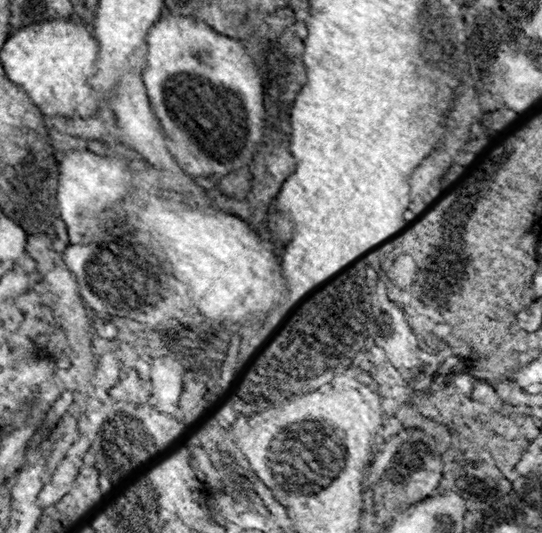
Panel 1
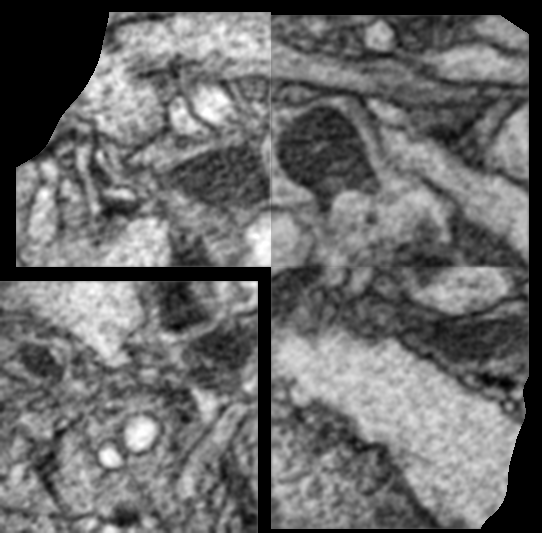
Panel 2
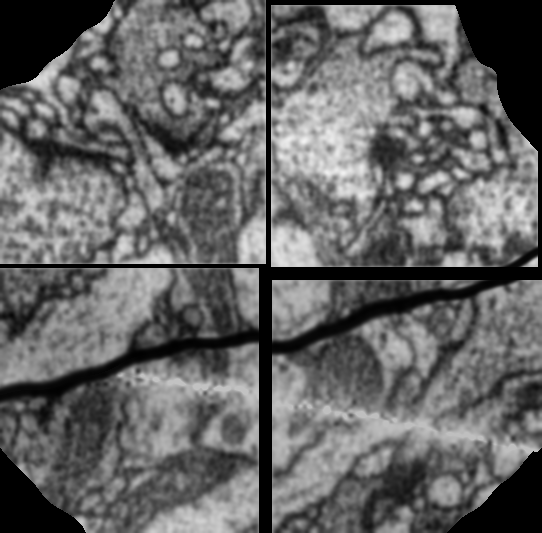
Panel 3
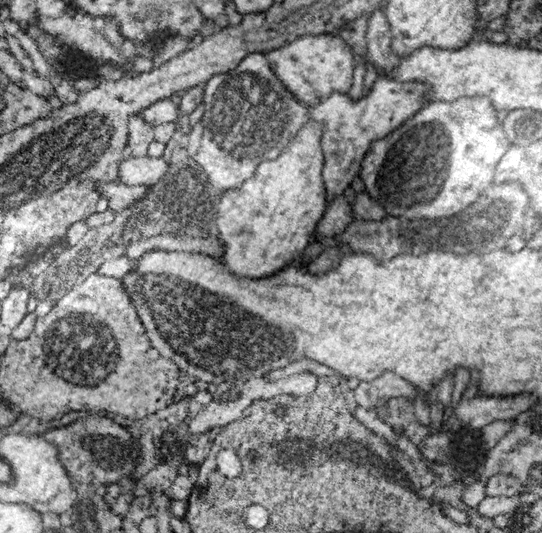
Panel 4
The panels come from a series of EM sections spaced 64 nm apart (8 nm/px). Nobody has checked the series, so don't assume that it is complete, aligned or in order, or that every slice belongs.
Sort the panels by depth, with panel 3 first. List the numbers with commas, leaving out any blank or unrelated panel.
3, 2, 4, 1

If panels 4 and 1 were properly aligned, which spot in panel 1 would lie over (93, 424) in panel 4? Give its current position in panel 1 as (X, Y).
(383, 459)

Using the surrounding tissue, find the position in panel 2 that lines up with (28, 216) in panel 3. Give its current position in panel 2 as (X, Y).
(309, 497)

